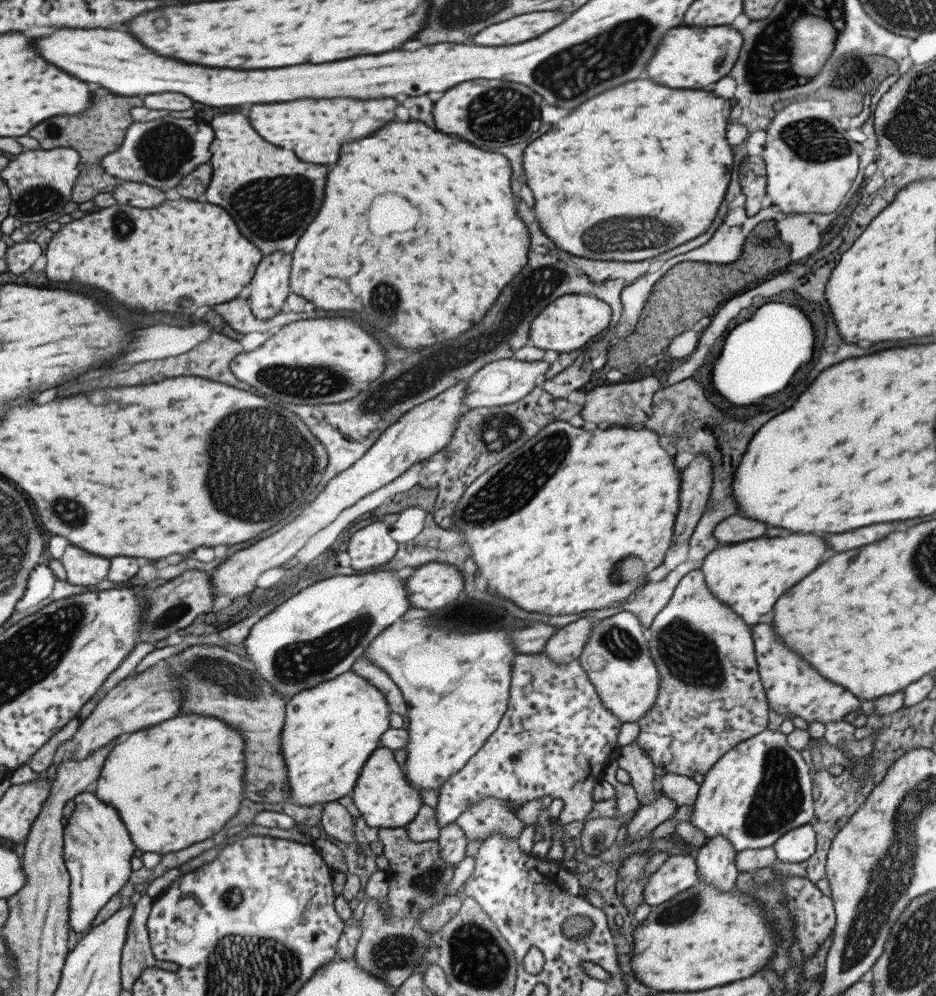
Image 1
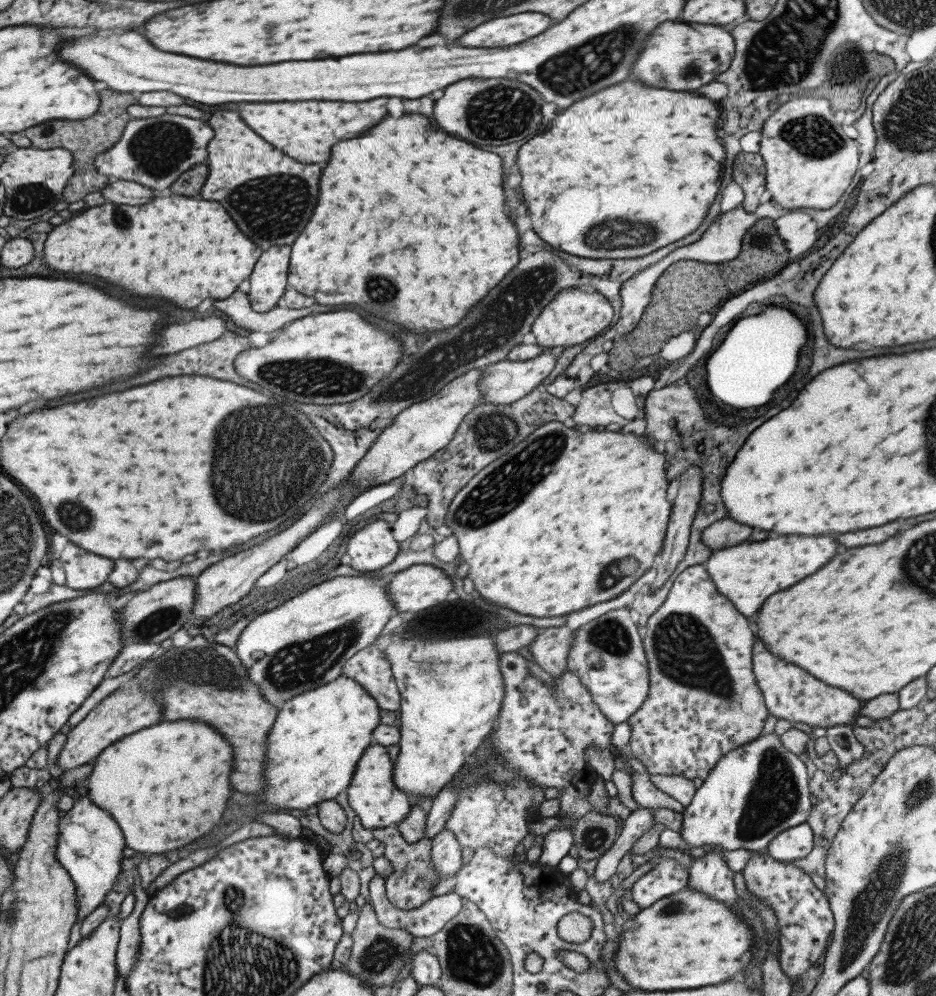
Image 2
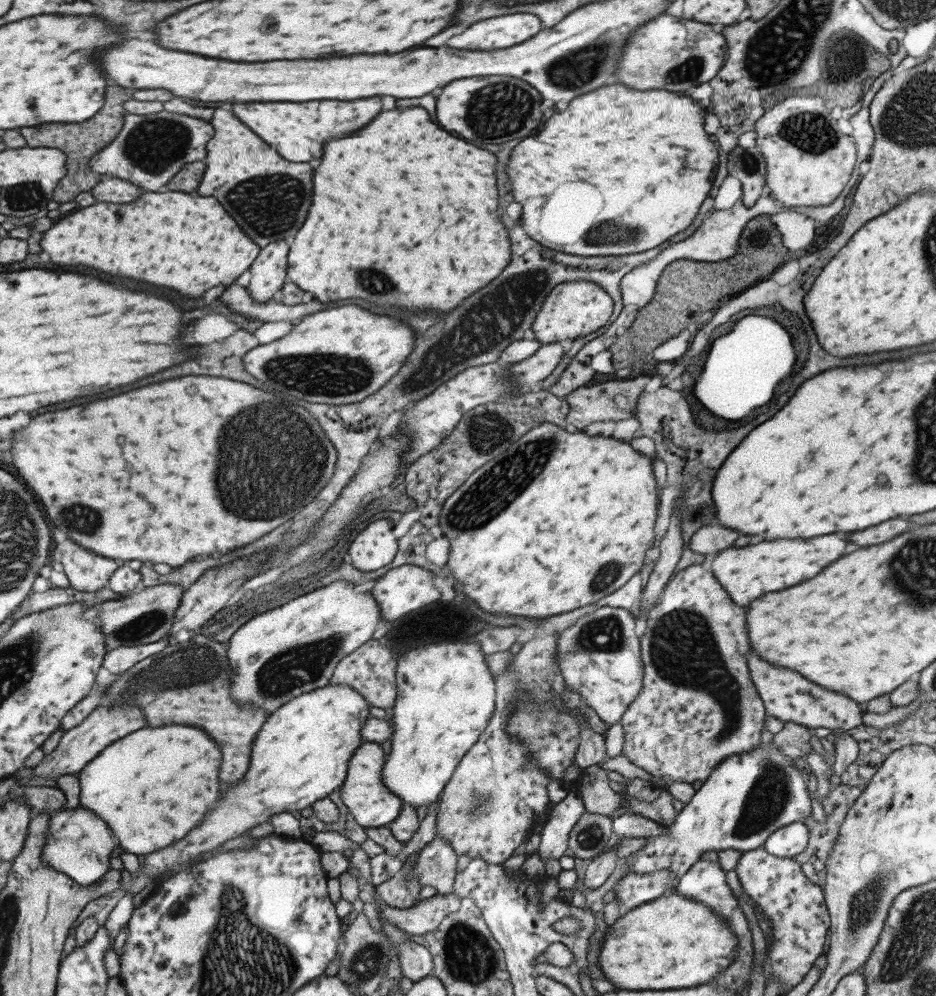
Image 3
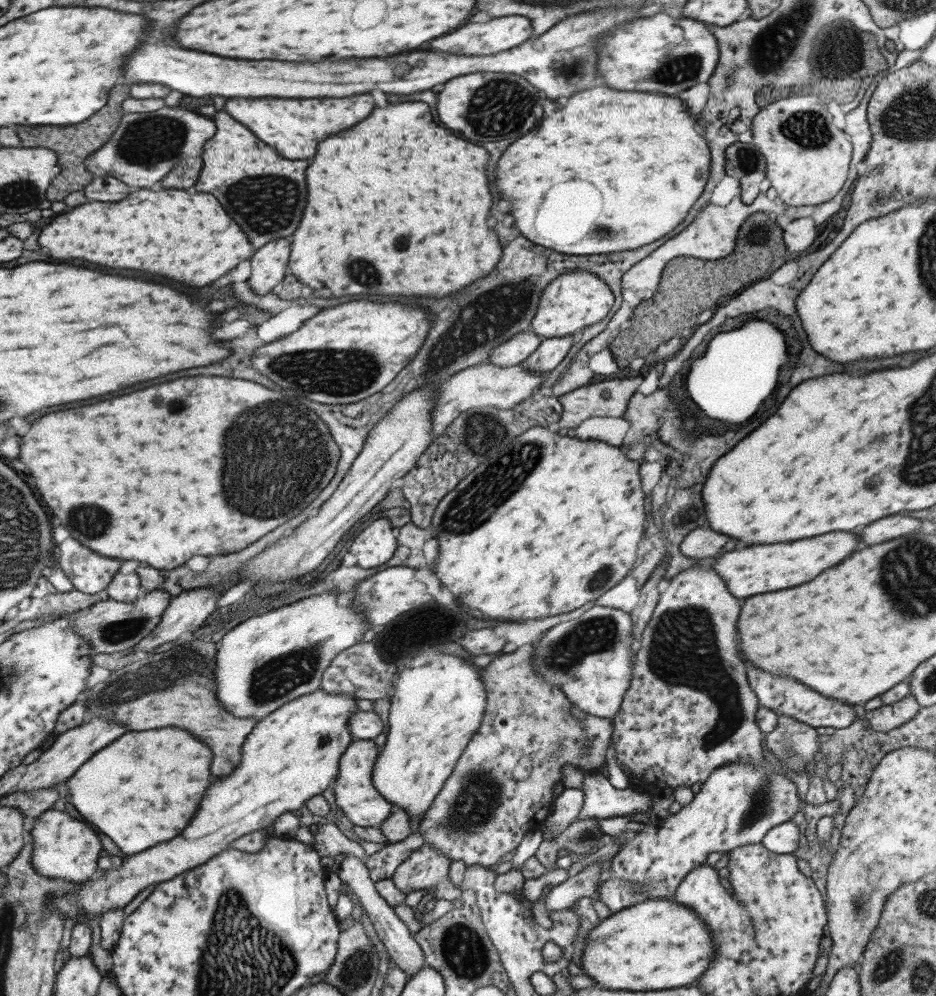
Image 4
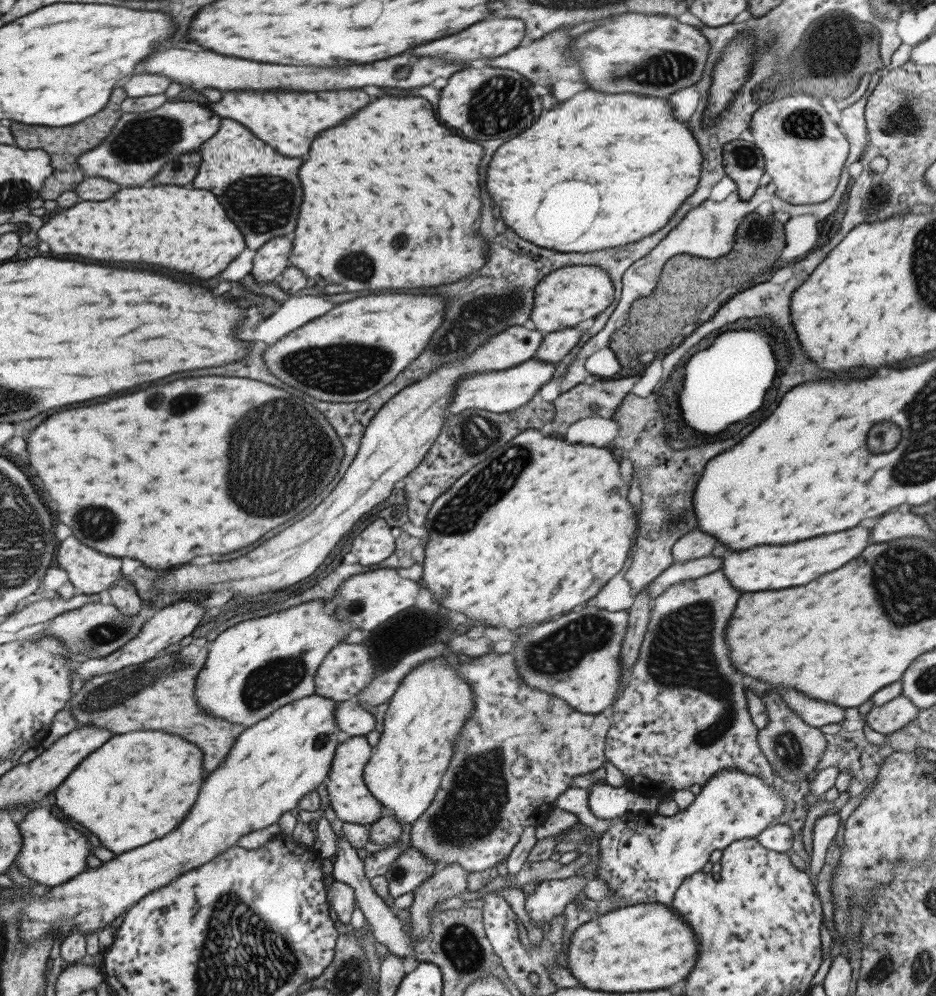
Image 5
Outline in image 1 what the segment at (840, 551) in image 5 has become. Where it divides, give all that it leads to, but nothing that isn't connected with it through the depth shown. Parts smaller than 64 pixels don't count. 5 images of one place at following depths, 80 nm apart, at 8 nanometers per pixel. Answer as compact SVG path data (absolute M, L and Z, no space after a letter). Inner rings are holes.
M789 534L777 538L757 538L749 542L739 542L733 546L713 549L703 559L699 570L703 573L707 588L723 604L731 606L747 624L755 624L763 614L767 614L775 598L815 570L825 554L827 544L823 538L811 534Z

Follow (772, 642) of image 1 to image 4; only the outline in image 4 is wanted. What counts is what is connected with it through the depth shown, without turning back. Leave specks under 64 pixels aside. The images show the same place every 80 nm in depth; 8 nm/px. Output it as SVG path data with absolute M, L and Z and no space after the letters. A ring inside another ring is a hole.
M747 664L747 682L751 686L751 691L755 694L759 705L773 711L776 715L782 714L797 720L816 729L827 727L833 729L843 729L853 724L855 719L859 722L860 714L856 714L855 707L847 703L841 703L835 699L823 698L817 692L809 692L807 686L791 680L791 678L773 678L771 674L765 674L761 670L755 670L753 666Z

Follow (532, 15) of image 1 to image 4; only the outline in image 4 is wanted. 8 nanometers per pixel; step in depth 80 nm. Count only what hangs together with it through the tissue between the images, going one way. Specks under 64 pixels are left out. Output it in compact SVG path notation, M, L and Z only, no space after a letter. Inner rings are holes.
M519 15L505 16L505 18L493 18L485 24L465 24L463 28L439 36L431 40L427 46L421 46L425 50L439 50L439 52L449 52L449 54L467 54L467 56L485 56L497 54L503 50L509 50L514 46L519 46L523 41L531 36L531 23L528 18Z

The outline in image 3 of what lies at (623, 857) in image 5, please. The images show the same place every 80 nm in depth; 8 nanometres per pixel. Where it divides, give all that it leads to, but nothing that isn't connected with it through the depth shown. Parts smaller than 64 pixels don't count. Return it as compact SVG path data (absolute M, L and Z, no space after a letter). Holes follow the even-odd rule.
M771 742L767 747L760 747L760 745L750 752L724 757L711 771L711 774L702 781L681 812L676 814L673 822L668 827L665 826L661 834L646 837L645 845L642 848L625 857L625 862L630 866L630 872L651 874L664 868L680 878L690 866L700 862L699 855L702 852L729 849L753 850L761 847L767 836L777 828L809 817L809 792L801 779L801 773L793 767L793 761L781 754Z

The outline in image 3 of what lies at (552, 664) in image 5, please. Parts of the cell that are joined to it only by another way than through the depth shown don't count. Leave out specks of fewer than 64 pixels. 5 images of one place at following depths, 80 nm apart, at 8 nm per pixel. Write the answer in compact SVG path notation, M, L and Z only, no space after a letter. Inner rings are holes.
M601 607L576 620L573 625L564 628L556 636L554 652L555 665L559 667L559 675L563 677L565 689L579 694L583 703L593 709L595 714L607 726L618 723L620 716L635 702L643 680L639 639L634 633L634 615L625 608Z

